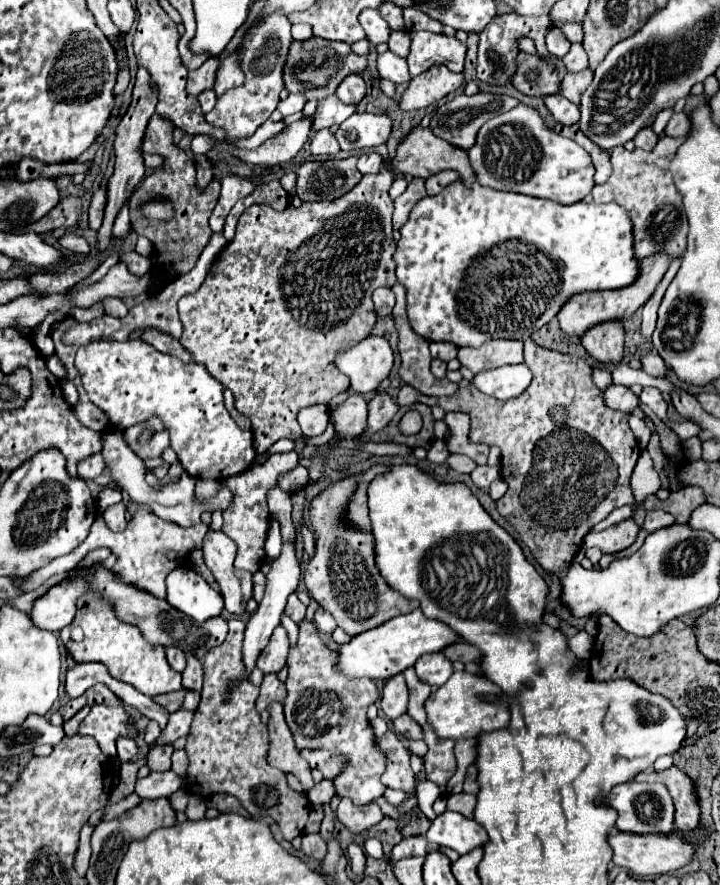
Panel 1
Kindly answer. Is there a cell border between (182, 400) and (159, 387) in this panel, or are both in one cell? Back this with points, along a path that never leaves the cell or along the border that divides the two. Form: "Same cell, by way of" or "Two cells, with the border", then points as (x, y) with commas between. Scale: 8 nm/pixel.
Same cell, by way of (170, 397)

